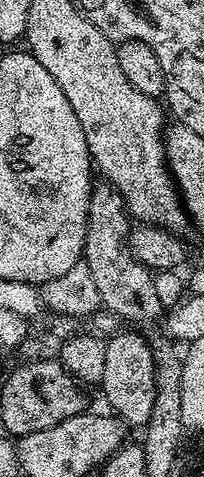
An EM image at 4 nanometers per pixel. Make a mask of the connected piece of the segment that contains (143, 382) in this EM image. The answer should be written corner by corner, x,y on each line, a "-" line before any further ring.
115,332
106,339
107,347
105,348
105,376
101,383
103,394
107,397
107,402
112,411
128,427
139,426
138,428
146,427
149,416
153,412
153,396
155,395
155,365
153,364
153,356
148,339
142,338
142,333
131,332
135,334
119,334

